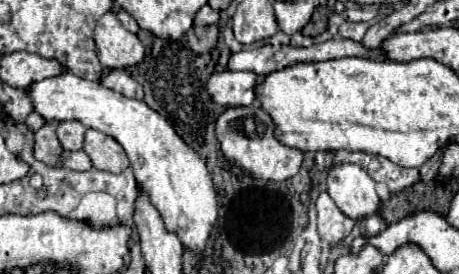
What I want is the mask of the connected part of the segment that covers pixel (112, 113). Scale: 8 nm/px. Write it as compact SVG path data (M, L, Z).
M70 71L56 77L36 81L26 89L34 111L46 121L76 119L84 127L92 127L114 137L126 151L134 177L150 195L152 205L162 213L168 231L174 231L184 247L194 253L204 251L212 227L218 219L218 203L212 177L206 163L176 135L174 127L144 101L124 97L96 81L82 79Z

